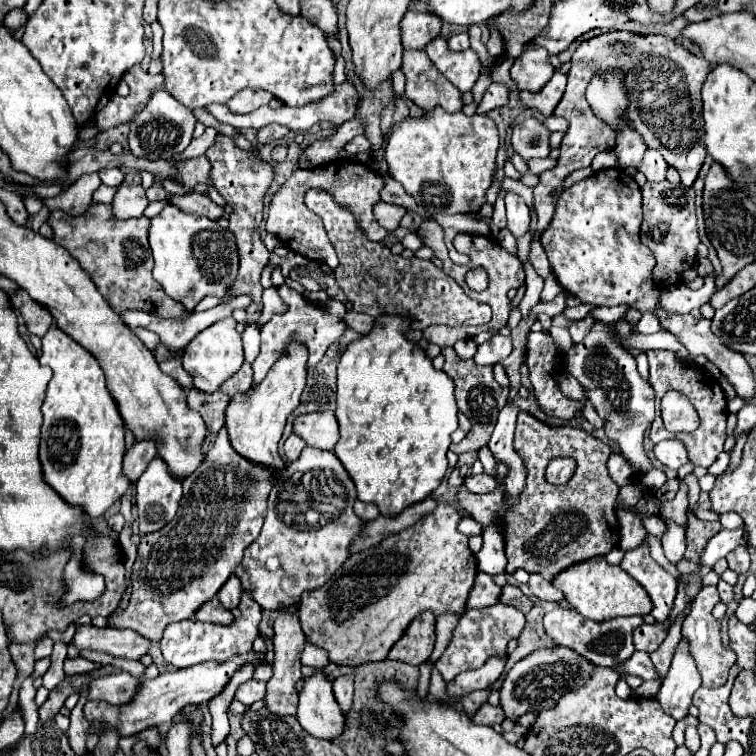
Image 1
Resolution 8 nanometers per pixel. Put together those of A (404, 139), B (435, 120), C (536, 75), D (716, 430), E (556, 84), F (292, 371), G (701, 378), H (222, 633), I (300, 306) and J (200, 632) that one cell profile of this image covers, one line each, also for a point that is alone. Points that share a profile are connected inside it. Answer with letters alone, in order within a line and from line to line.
A B
C
D G
E
F
H J
I

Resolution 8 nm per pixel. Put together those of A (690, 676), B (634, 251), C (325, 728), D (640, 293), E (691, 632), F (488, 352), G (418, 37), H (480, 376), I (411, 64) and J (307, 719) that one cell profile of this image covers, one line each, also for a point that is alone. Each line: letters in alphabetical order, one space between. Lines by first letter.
A
B D
C J
E
F
G
H
I

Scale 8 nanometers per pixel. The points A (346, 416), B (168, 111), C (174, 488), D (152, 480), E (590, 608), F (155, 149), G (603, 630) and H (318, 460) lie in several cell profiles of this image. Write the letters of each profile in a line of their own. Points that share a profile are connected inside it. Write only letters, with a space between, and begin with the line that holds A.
A
B F
C D
E
G
H

